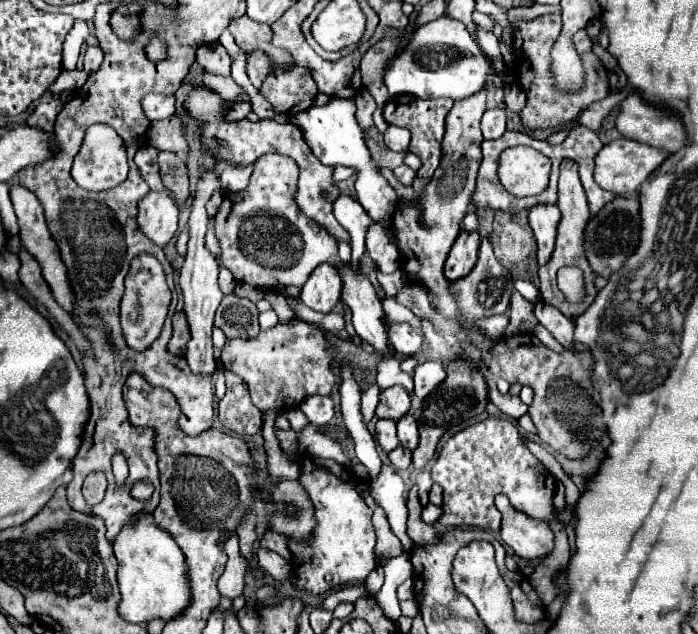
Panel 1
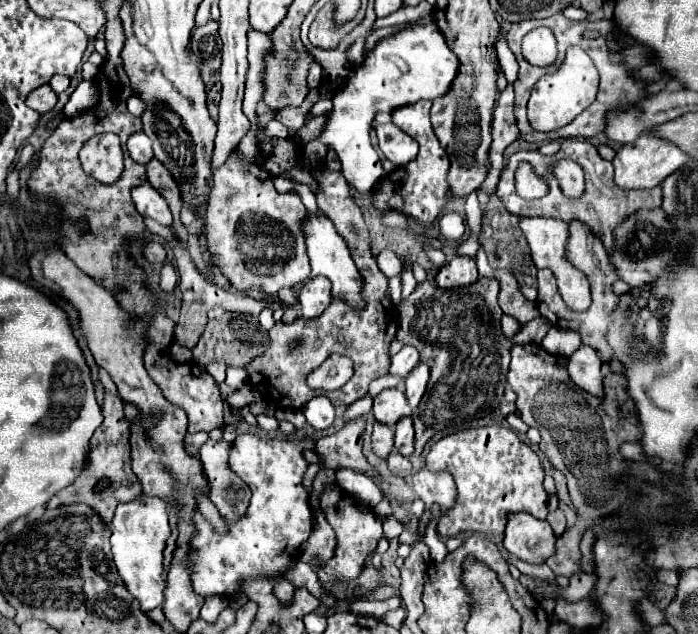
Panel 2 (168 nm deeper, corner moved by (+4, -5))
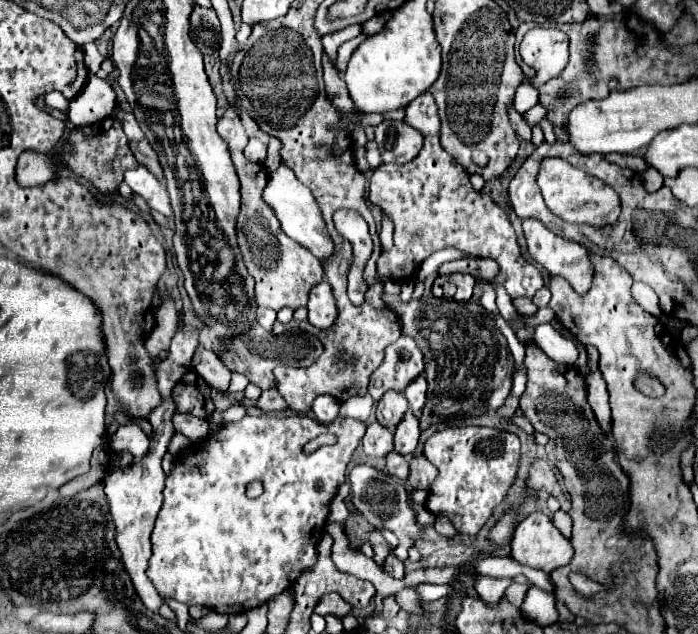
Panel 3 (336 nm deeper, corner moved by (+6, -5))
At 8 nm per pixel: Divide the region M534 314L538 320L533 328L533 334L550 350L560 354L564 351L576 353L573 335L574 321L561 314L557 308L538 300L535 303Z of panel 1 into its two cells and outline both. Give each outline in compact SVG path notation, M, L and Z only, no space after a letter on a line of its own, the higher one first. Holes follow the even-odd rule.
M538 300L535 303L534 314L539 324L547 328L565 351L576 353L573 335L574 321L569 320L564 314L561 314L557 308L548 305L545 302Z
M538 323L537 326L533 328L532 333L535 334L537 338L539 338L539 341L542 344L545 344L545 346L547 346L550 350L557 352L557 354L565 351L565 348L561 346L561 343L558 342L558 340L553 335L551 335L549 330L547 330L545 326L543 327L542 324Z

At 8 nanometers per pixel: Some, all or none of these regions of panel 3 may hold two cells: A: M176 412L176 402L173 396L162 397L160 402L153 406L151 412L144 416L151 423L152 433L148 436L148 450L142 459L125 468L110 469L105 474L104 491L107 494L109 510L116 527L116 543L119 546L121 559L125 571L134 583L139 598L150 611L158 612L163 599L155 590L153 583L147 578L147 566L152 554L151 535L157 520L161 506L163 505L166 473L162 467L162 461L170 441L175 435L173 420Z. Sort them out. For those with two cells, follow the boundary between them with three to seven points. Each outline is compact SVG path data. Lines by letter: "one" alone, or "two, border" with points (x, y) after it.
A: one

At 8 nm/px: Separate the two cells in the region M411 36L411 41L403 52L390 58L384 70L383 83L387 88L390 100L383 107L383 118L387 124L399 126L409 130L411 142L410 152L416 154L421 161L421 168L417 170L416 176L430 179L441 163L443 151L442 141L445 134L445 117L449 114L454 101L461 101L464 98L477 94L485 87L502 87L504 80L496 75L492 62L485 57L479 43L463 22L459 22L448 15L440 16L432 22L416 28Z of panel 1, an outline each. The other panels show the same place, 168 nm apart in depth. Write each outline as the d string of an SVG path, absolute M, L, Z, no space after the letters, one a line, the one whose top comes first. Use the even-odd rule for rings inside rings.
M448 15L416 28L403 52L390 58L384 70L383 83L389 97L410 94L422 99L449 98L461 101L485 87L502 87L504 80L496 75L492 62L485 57L479 43L463 22Z
M410 94L390 97L390 100L383 107L383 118L387 124L399 126L409 130L411 142L410 152L416 154L421 161L421 168L417 170L416 176L430 179L441 163L443 151L442 141L445 134L445 117L449 114L454 100L449 98L422 99Z

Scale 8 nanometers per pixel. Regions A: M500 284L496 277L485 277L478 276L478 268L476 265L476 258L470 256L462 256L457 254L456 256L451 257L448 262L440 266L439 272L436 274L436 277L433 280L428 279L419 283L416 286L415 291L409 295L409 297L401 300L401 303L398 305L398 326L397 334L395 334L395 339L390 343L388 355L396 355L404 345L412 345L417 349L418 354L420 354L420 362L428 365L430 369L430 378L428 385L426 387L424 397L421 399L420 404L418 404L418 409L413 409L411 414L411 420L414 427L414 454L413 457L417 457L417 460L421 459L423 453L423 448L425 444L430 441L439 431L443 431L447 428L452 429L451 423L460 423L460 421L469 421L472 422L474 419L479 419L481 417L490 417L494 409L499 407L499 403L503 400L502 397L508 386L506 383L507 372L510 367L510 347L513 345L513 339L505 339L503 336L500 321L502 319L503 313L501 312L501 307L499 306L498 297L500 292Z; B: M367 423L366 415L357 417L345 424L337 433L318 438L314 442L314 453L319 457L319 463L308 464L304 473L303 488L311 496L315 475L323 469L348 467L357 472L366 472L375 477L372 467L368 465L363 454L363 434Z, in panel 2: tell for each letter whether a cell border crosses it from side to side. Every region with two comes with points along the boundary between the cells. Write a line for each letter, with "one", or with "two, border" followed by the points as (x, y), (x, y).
A: two, border (478, 276), (473, 282), (451, 288), (443, 288), (434, 280)
B: one

